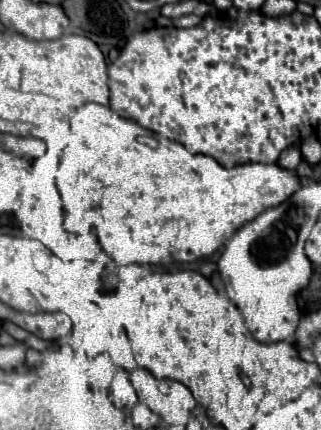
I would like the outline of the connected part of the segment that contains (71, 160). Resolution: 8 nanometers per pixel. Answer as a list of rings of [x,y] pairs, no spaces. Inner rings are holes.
[[[87,102],[77,110],[69,112],[70,135],[65,138],[65,148],[59,154],[59,166],[55,172],[55,186],[57,192],[63,200],[63,222],[65,222],[65,230],[71,234],[91,234],[97,238],[97,242],[101,244],[101,250],[115,262],[115,264],[173,264],[173,262],[193,262],[197,258],[205,258],[211,256],[215,250],[219,250],[229,236],[233,236],[233,232],[237,232],[243,224],[247,224],[249,220],[257,218],[263,210],[279,206],[281,202],[285,202],[295,190],[301,188],[301,180],[297,178],[295,172],[291,170],[283,170],[277,164],[241,164],[235,168],[223,168],[219,166],[211,156],[203,156],[203,154],[191,154],[189,150],[185,150],[181,144],[167,140],[163,136],[159,136],[159,144],[157,148],[149,148],[141,142],[137,142],[137,136],[145,136],[151,134],[149,130],[141,128],[137,122],[121,118],[119,114],[115,114],[109,106],[103,104],[95,104],[95,102]]]

